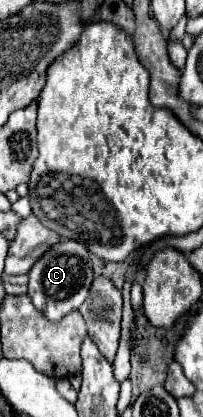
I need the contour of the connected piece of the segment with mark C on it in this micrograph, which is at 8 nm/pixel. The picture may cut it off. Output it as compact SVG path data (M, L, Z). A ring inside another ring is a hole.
M61 240L55 248L47 250L31 268L27 296L35 304L39 312L43 312L49 320L61 320L71 310L77 310L85 298L89 296L89 286L93 282L93 266L87 248L77 244L75 240Z

